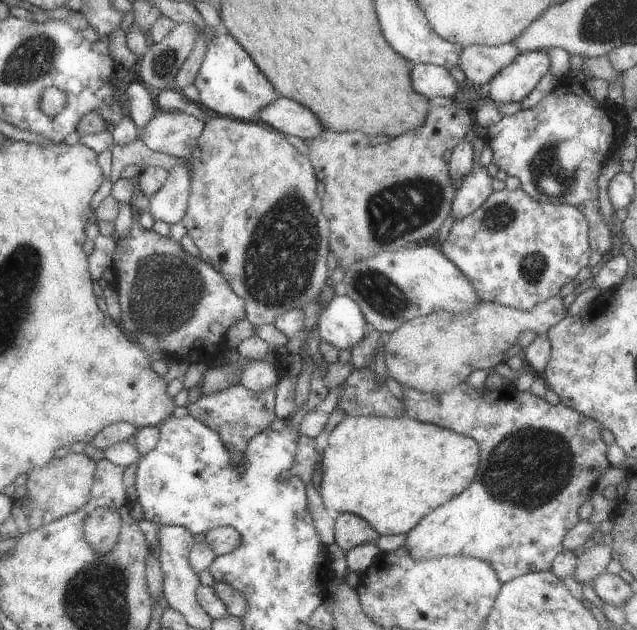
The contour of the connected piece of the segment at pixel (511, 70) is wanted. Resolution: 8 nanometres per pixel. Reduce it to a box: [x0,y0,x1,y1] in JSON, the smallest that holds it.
[487,49,550,104]

